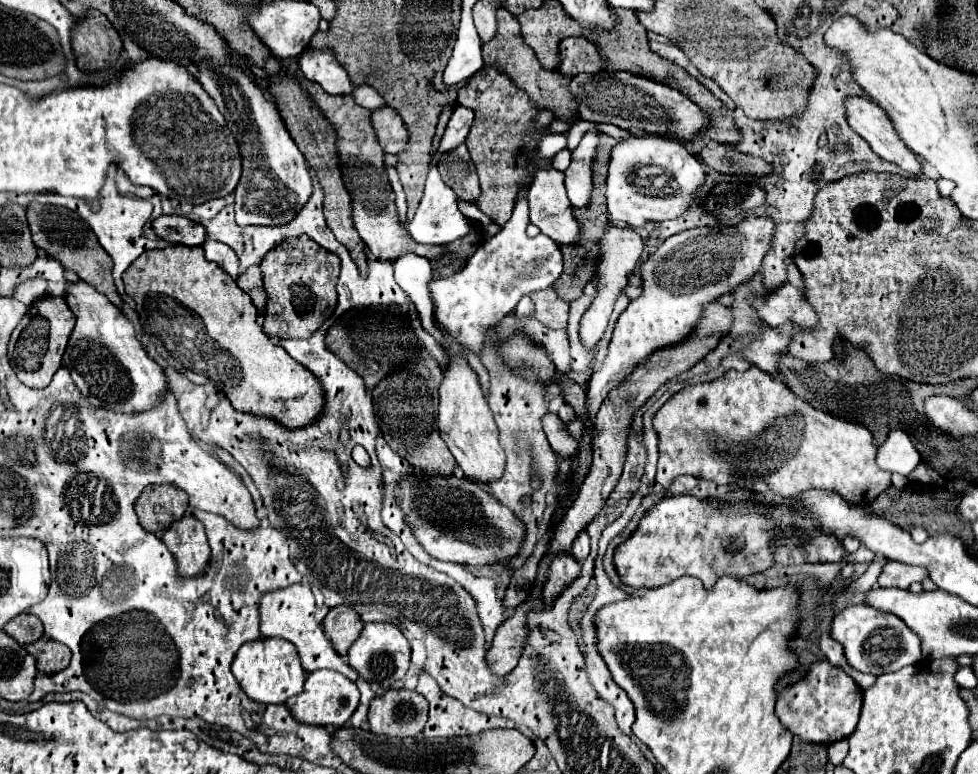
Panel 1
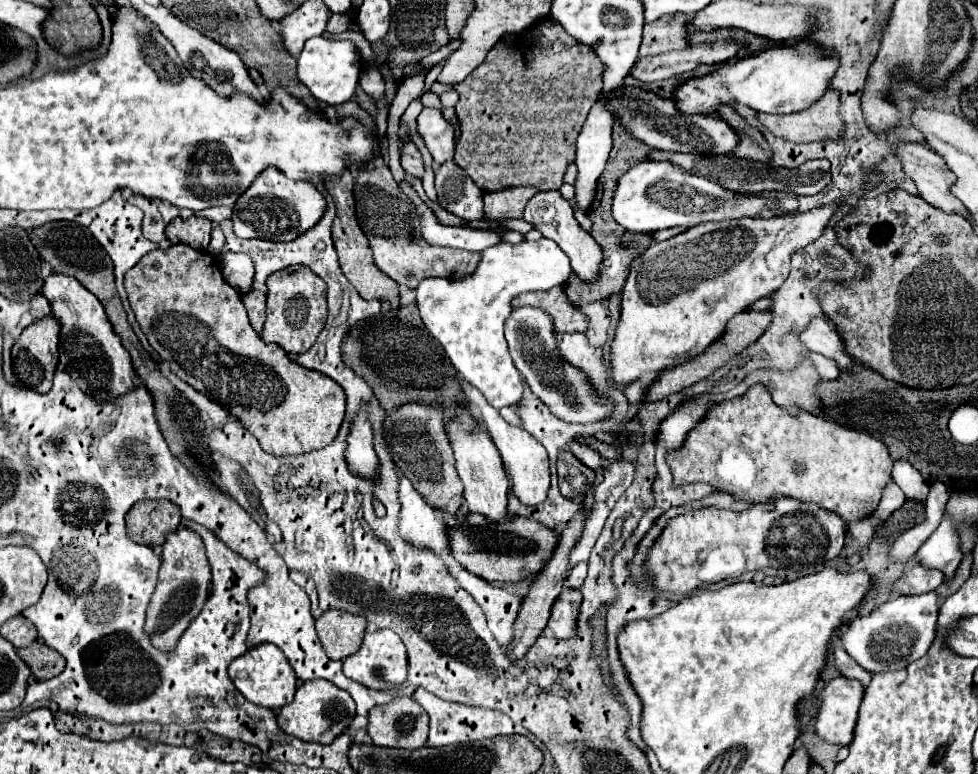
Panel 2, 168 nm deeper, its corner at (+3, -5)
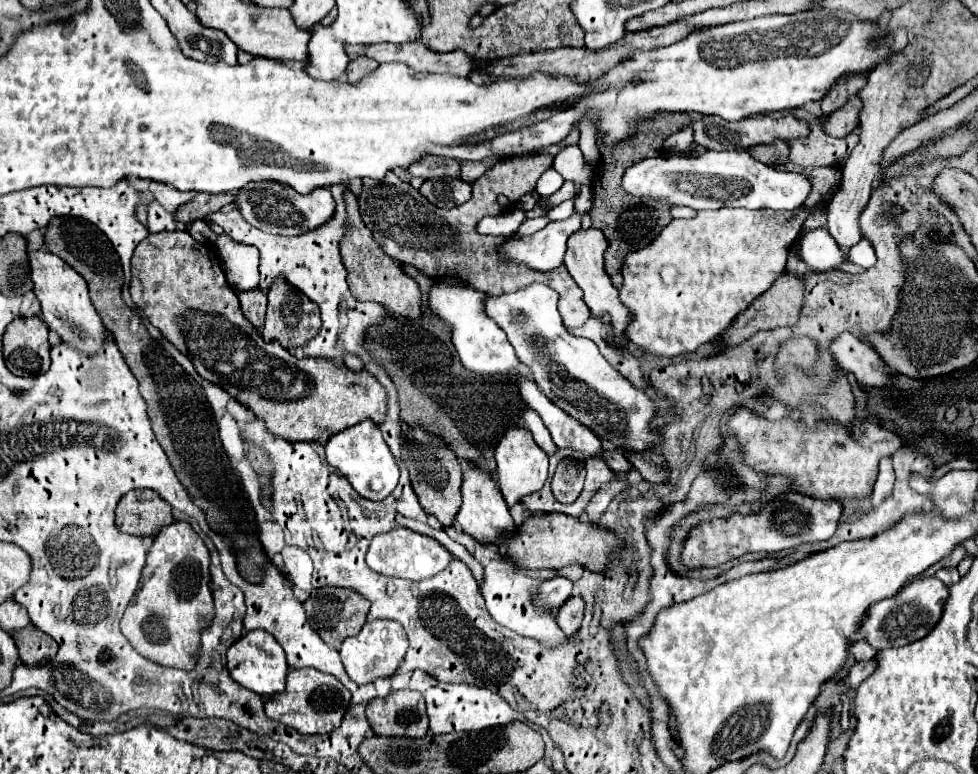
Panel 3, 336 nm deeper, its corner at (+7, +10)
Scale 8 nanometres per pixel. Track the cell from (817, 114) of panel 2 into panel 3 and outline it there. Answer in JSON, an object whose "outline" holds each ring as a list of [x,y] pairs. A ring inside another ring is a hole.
{"outline":[[[852,97],[852,101],[848,101],[848,105],[840,109],[840,113],[832,113],[832,121],[822,119],[824,131],[832,137],[846,137],[848,133],[856,131],[860,125],[860,117],[858,117],[860,109],[862,109],[860,97]]]}

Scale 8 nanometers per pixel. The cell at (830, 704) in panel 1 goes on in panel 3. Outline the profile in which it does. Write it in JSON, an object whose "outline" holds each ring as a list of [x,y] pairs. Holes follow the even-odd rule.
{"outline":[[[870,659],[870,661],[862,661],[862,663],[856,663],[852,669],[850,669],[850,675],[846,677],[846,685],[850,689],[858,687],[864,679],[868,679],[874,671],[876,671],[876,659]]]}

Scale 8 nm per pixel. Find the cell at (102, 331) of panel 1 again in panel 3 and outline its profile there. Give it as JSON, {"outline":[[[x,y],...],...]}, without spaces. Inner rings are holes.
{"outline":[[[32,251],[28,253],[28,261],[30,261],[30,273],[32,273],[30,279],[34,283],[34,293],[42,303],[42,315],[48,327],[56,331],[64,343],[80,349],[82,353],[88,355],[96,353],[96,347],[104,343],[106,331],[94,305],[90,303],[86,281],[60,257],[48,251]]]}

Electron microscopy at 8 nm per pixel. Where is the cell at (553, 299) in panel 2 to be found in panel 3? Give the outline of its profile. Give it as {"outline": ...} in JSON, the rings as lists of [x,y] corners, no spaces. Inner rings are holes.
{"outline":[[[540,153],[536,157],[524,157],[524,159],[520,157],[512,161],[498,161],[494,167],[488,169],[488,173],[484,173],[472,183],[472,199],[452,209],[436,209],[426,197],[420,195],[420,191],[400,181],[398,175],[390,171],[384,181],[364,179],[364,187],[358,197],[360,213],[366,227],[372,231],[376,243],[382,245],[382,249],[394,261],[410,263],[432,279],[444,279],[450,275],[458,277],[470,283],[474,289],[488,295],[514,293],[520,287],[526,287],[532,283],[546,283],[560,295],[558,311],[562,315],[566,329],[582,327],[590,317],[590,309],[584,305],[580,287],[572,281],[564,265],[560,265],[554,271],[542,273],[514,261],[504,261],[498,253],[498,247],[504,243],[506,237],[478,235],[476,231],[476,225],[482,217],[502,215],[512,205],[516,205],[522,195],[534,191],[538,177],[552,167],[552,161],[554,157],[550,153]],[[502,193],[510,201],[508,207],[502,207],[496,201],[496,197]]]}

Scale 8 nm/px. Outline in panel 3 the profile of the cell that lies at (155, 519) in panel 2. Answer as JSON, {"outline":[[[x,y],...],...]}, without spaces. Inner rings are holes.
{"outline":[[[134,489],[116,505],[116,527],[136,537],[154,537],[162,527],[174,523],[172,507],[152,489]]]}

